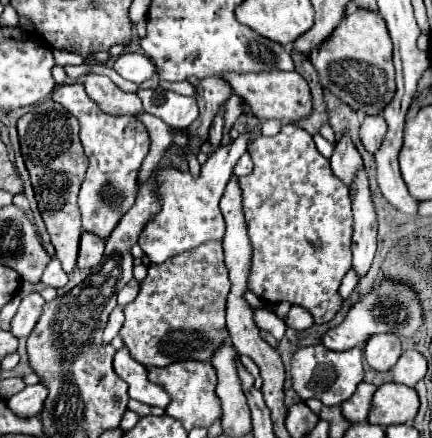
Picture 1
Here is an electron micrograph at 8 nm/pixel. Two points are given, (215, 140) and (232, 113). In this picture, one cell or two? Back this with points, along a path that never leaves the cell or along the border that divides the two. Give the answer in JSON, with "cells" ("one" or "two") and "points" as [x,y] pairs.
{"cells":"two","points":[[221,147],[224,125],[223,106]]}

